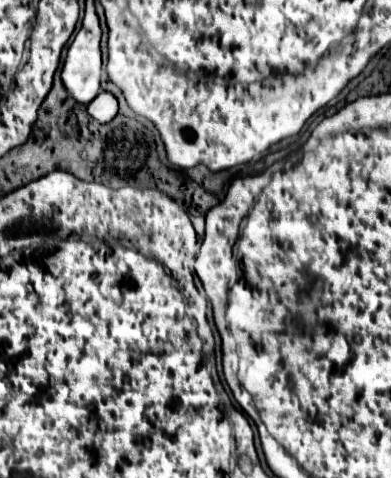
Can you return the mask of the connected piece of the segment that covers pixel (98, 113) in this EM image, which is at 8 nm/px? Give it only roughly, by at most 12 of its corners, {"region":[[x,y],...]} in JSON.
{"region":[[108,91],[88,103],[88,113],[108,123],[118,113],[118,99]]}

